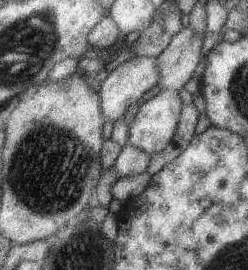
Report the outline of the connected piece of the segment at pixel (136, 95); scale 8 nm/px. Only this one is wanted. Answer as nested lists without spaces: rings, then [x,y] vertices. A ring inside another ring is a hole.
[[[139,55],[132,56],[124,61],[119,61],[116,67],[109,68],[108,77],[101,82],[100,99],[103,114],[106,116],[106,121],[109,120],[112,124],[115,120],[123,118],[125,112],[139,102],[145,94],[154,90],[159,90],[159,82],[161,82],[161,71],[159,70],[159,62],[157,57],[140,57]]]

